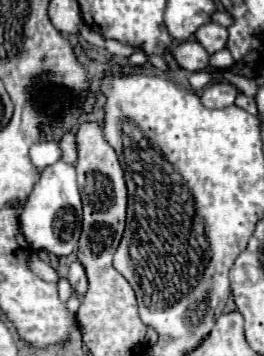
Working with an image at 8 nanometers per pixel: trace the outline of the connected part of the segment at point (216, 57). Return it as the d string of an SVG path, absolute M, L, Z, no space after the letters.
M228 50L214 52L210 56L210 62L208 62L208 66L212 66L212 68L230 68L232 64L234 64L234 60L232 60L232 56L230 56Z

